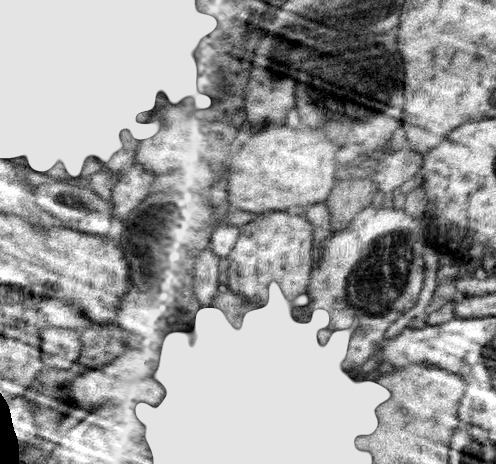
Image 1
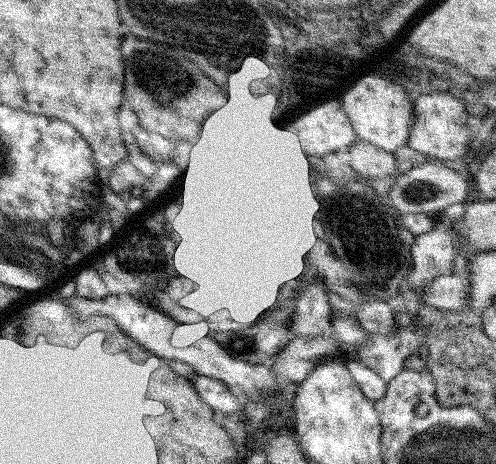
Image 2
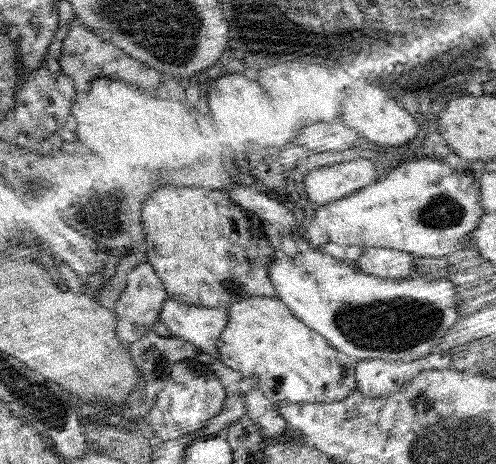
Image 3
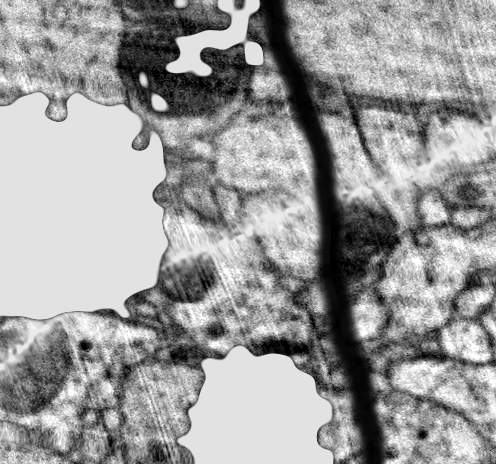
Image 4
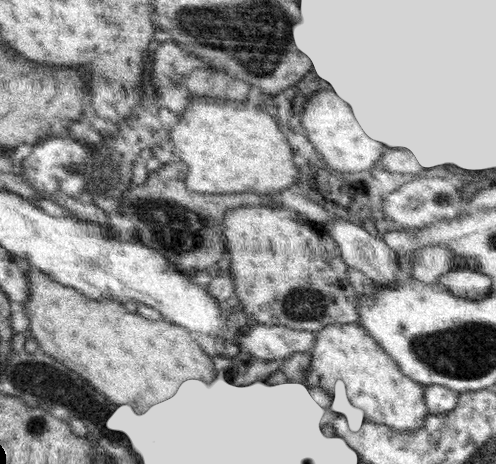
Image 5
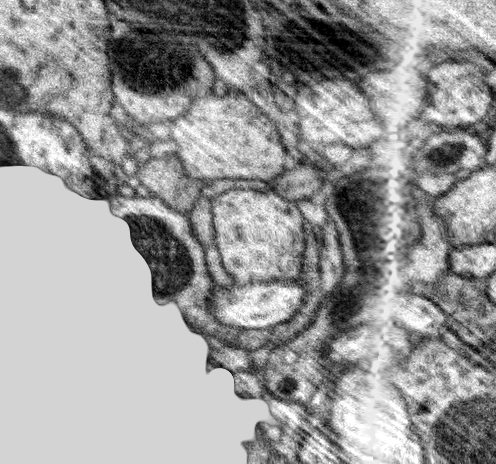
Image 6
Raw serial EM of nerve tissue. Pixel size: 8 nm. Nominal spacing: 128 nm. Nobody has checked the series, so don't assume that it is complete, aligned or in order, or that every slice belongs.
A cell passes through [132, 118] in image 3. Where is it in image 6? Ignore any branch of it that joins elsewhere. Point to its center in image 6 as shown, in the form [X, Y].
[219, 138]

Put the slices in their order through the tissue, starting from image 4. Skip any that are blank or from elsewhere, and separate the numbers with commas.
4, 1, 6, 2, 5, 3

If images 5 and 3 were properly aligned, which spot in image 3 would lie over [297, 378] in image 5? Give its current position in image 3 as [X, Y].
[230, 357]

